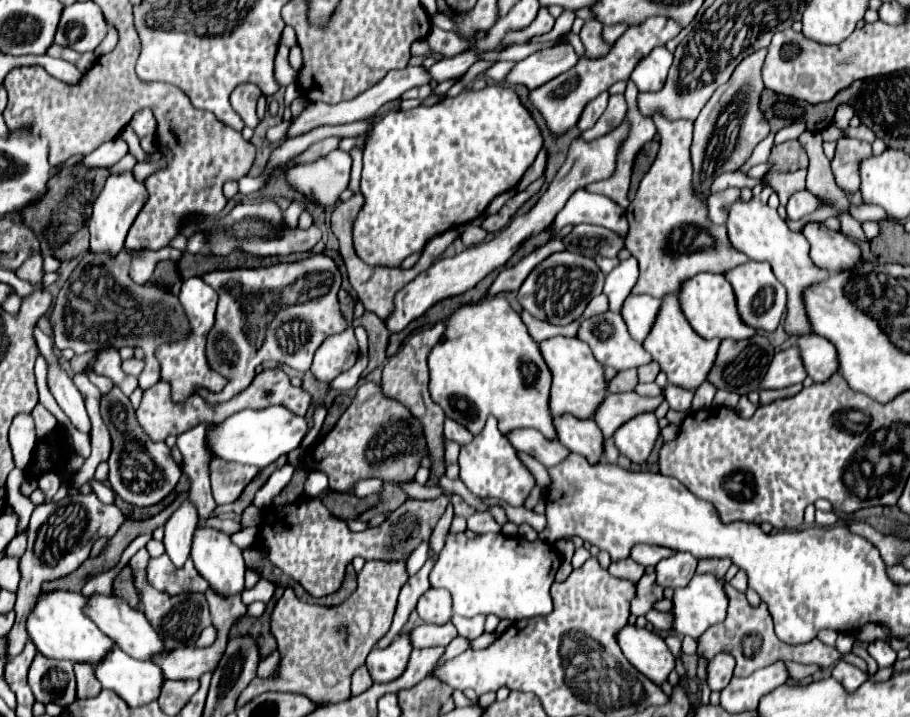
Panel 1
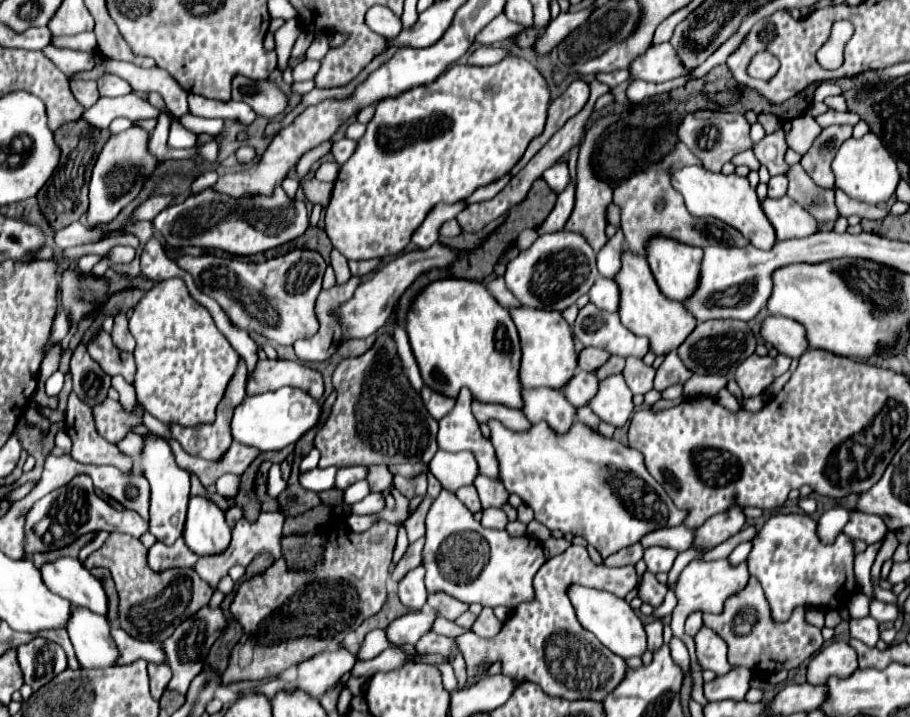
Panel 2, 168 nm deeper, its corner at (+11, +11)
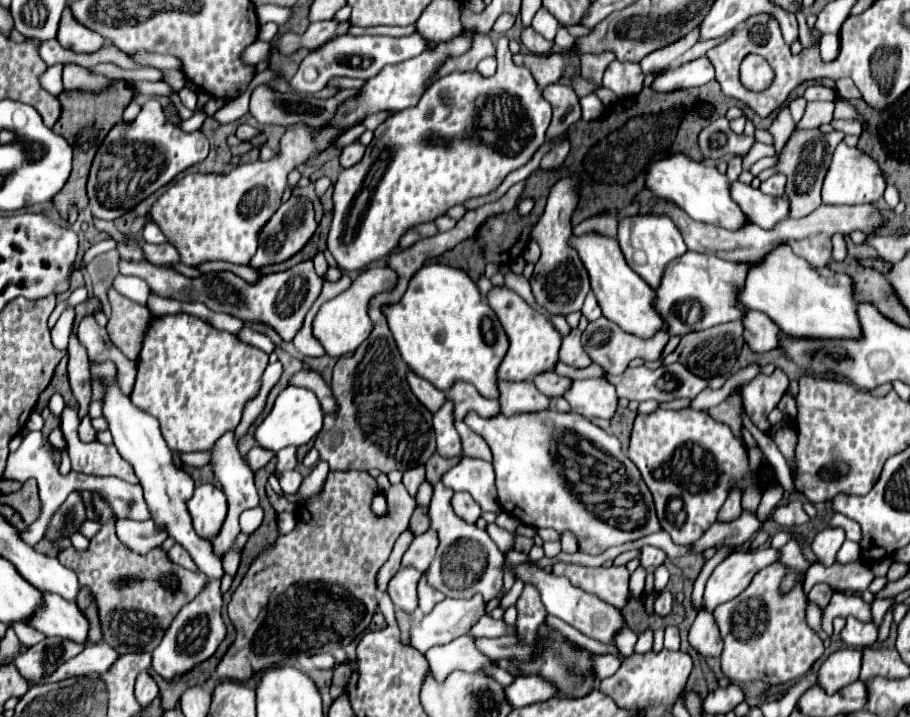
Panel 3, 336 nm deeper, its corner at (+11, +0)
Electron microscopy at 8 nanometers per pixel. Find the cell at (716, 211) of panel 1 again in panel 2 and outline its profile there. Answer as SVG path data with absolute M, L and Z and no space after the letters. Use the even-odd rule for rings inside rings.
M697 111L697 113L687 115L677 127L677 137L713 173L719 173L723 163L731 161L733 155L753 147L753 141L749 137L749 123L743 115L729 115L729 113L715 113L715 111Z

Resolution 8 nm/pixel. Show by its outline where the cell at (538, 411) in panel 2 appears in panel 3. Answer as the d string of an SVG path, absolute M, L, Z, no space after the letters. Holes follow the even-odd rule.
M501 382L501 408L505 416L533 414L539 410L551 410L549 398L541 394L533 382Z

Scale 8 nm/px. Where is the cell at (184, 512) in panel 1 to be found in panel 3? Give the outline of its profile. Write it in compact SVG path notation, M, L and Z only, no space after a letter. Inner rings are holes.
M105 362L105 364L91 364L91 376L97 378L105 386L105 408L103 416L109 420L109 432L113 434L115 448L119 454L133 466L139 484L145 492L145 500L151 512L151 518L157 526L159 532L167 532L169 538L173 538L177 544L181 544L197 564L201 572L207 574L209 580L221 580L223 578L223 568L221 560L213 558L213 544L205 542L203 538L197 538L193 526L191 526L191 516L187 510L187 500L189 500L195 489L195 482L185 470L181 470L173 462L173 452L165 444L159 432L159 422L137 410L131 400L121 394L121 390L115 386L115 366Z

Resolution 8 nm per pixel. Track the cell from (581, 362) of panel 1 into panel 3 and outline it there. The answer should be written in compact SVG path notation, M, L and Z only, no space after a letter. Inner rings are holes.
M493 288L489 292L489 306L499 316L505 332L509 334L509 354L505 354L505 362L501 362L499 380L505 382L533 382L535 376L543 372L553 372L559 362L561 350L561 334L551 324L551 320L537 310L533 310L519 294L503 288Z

